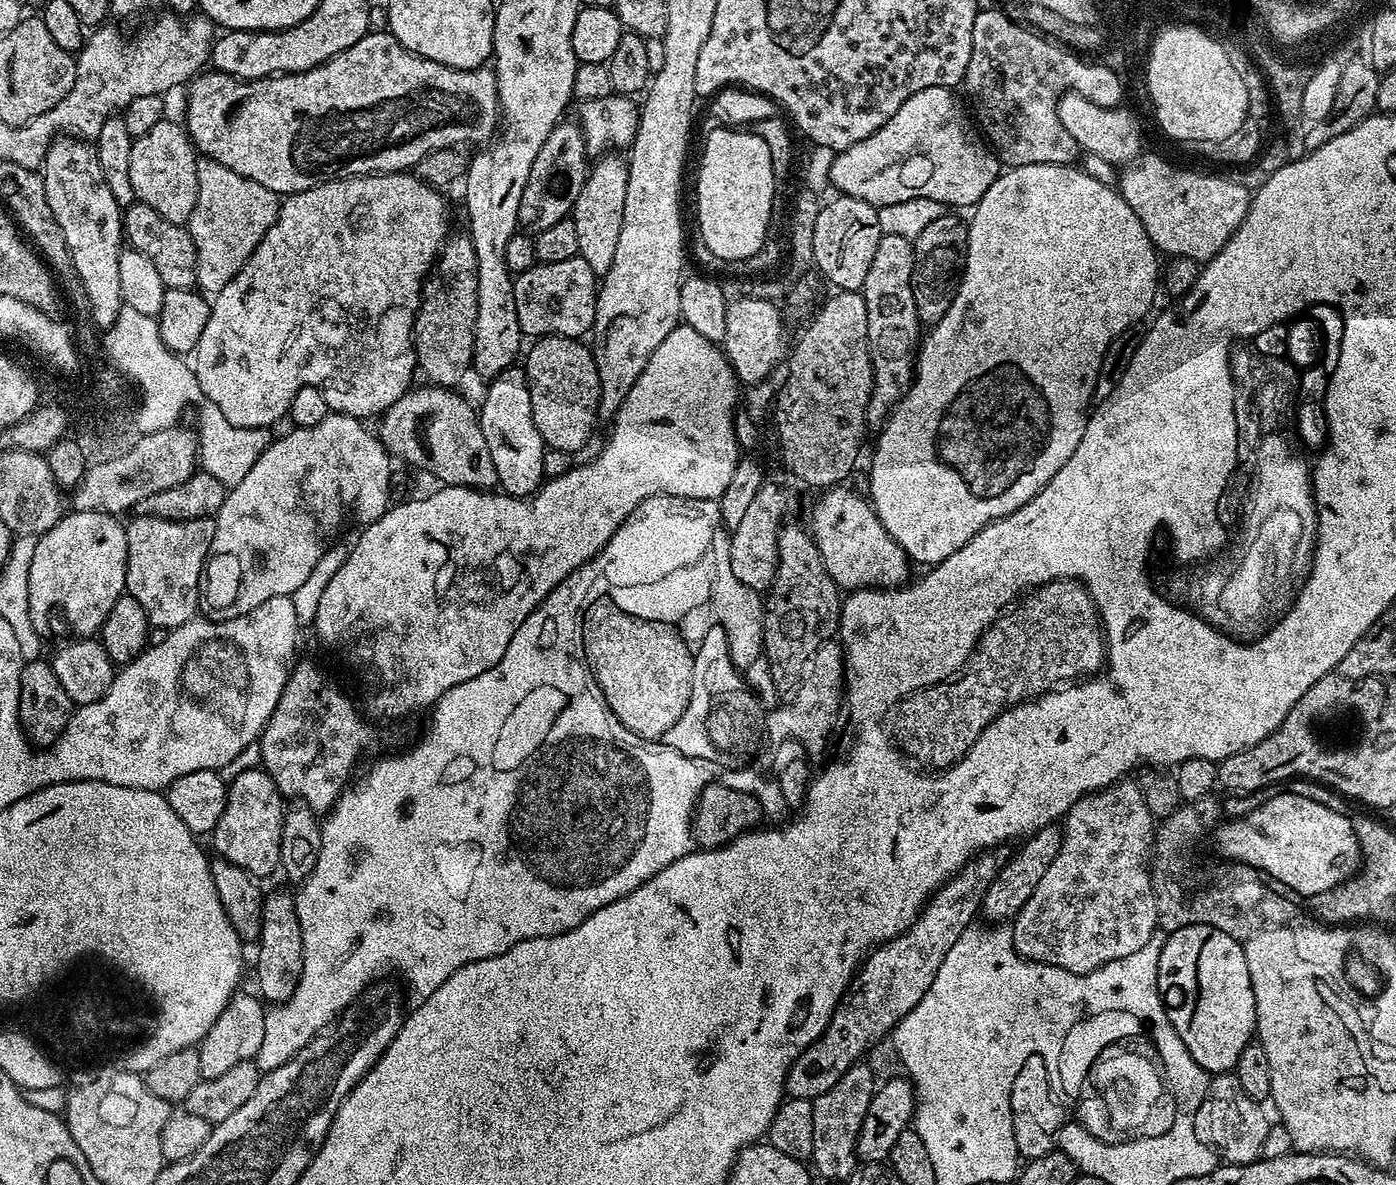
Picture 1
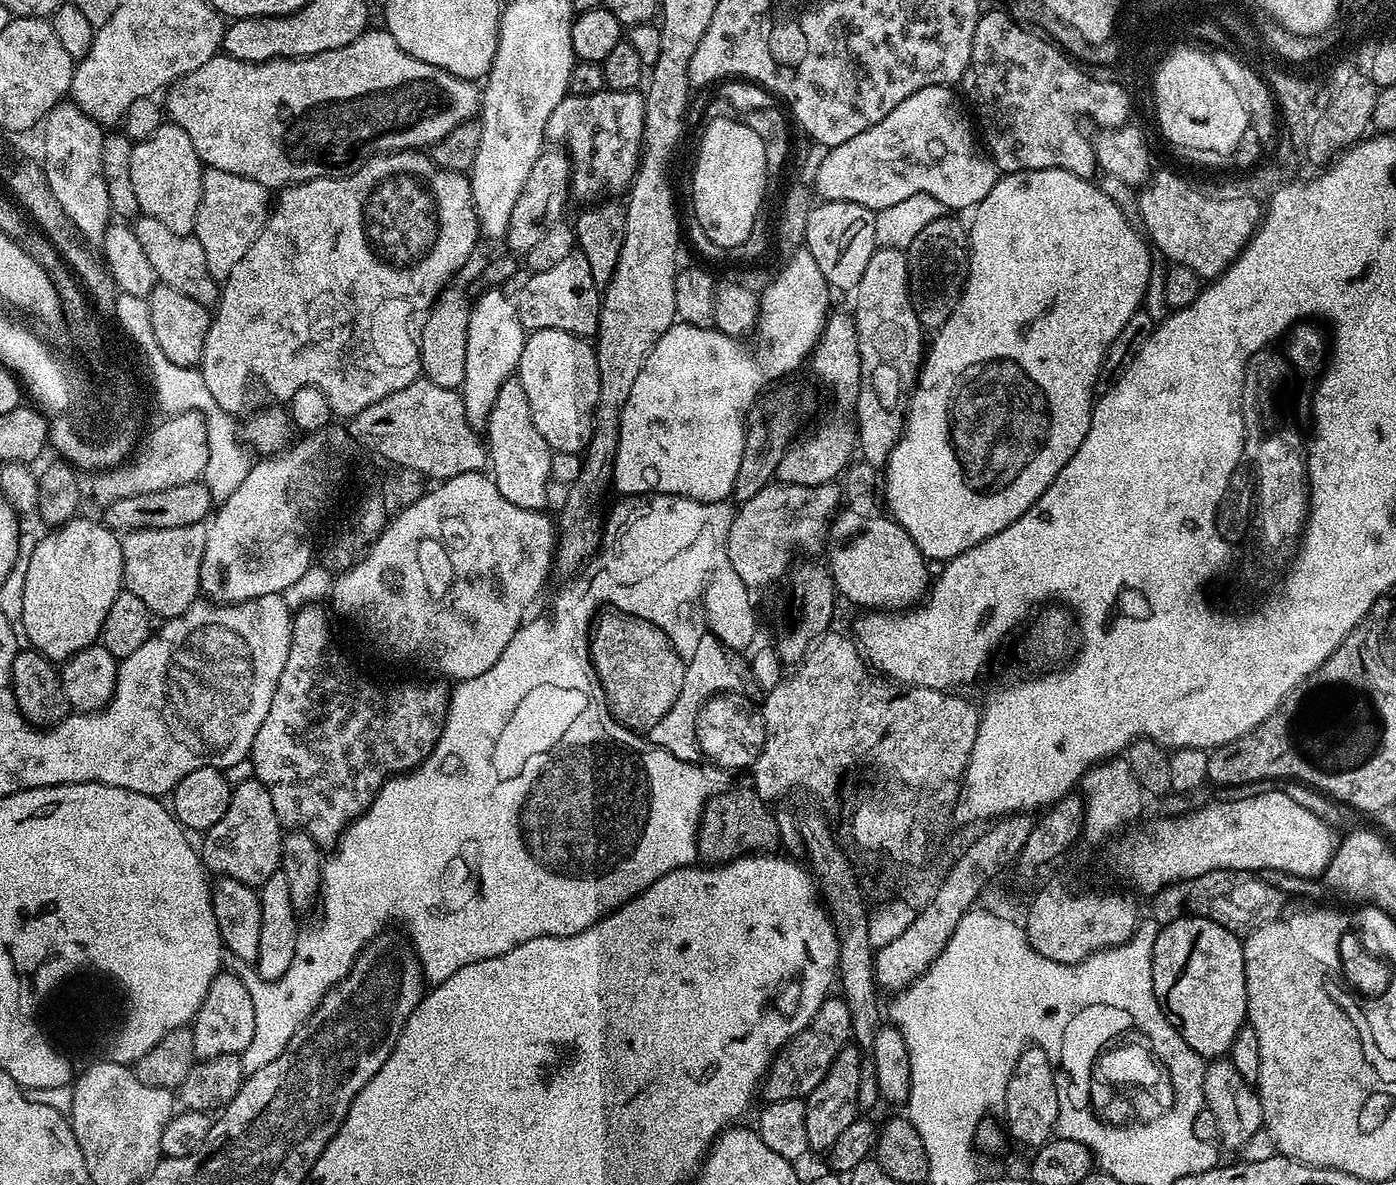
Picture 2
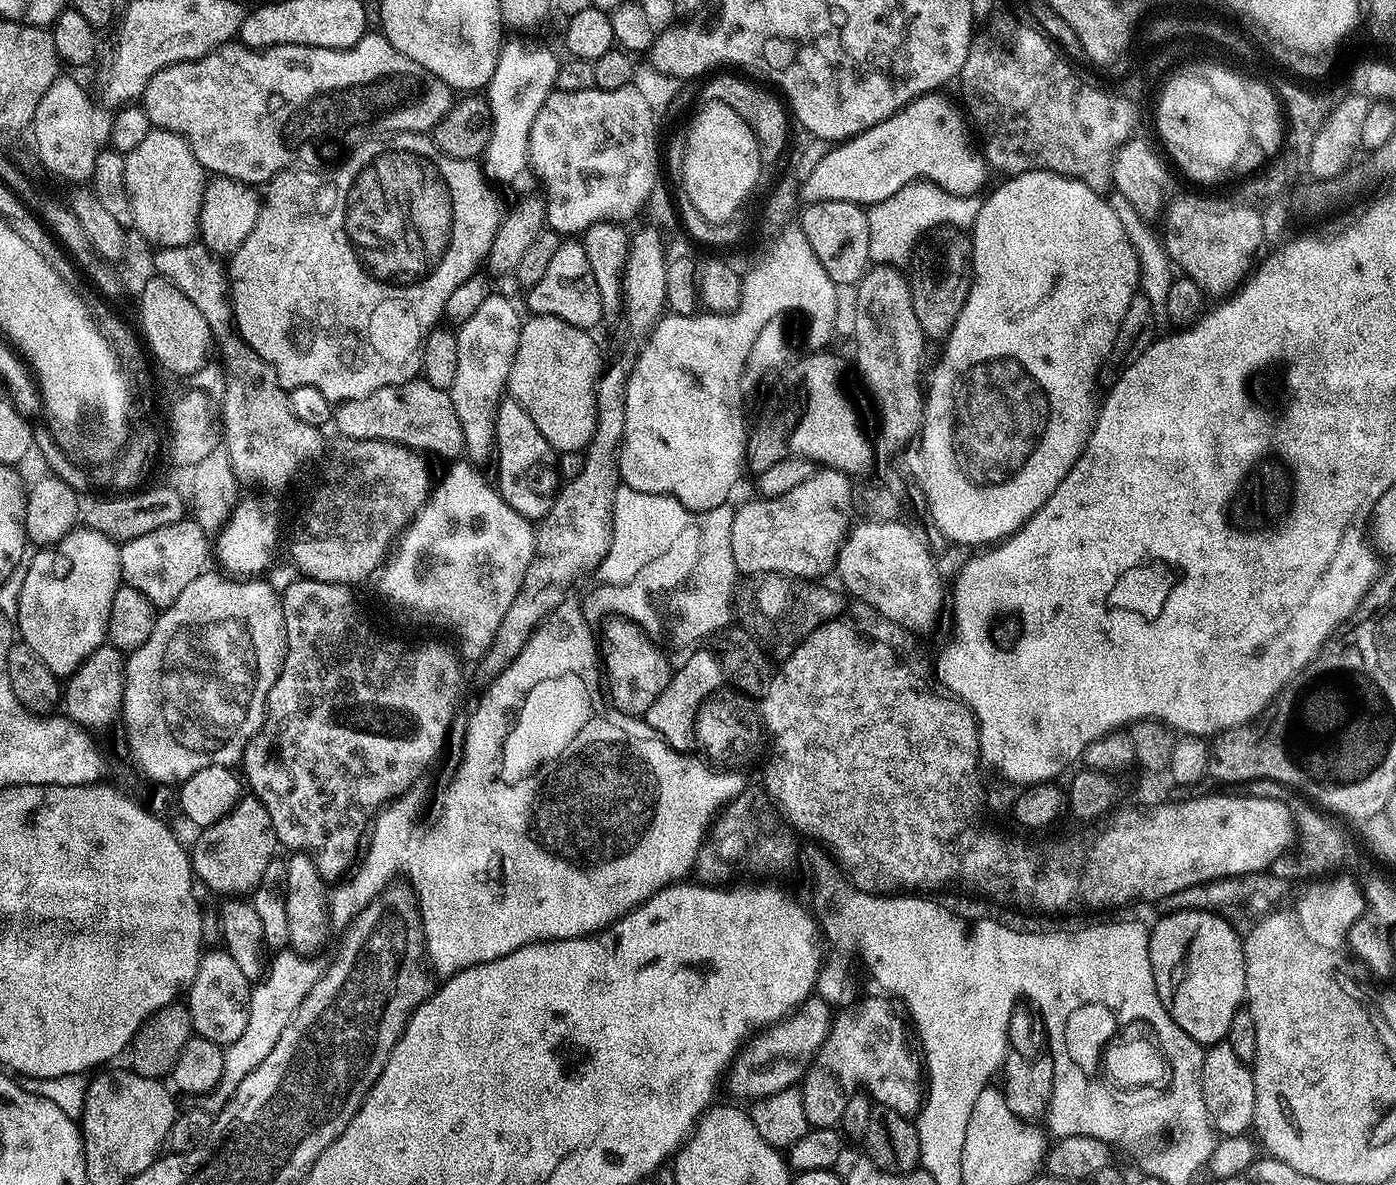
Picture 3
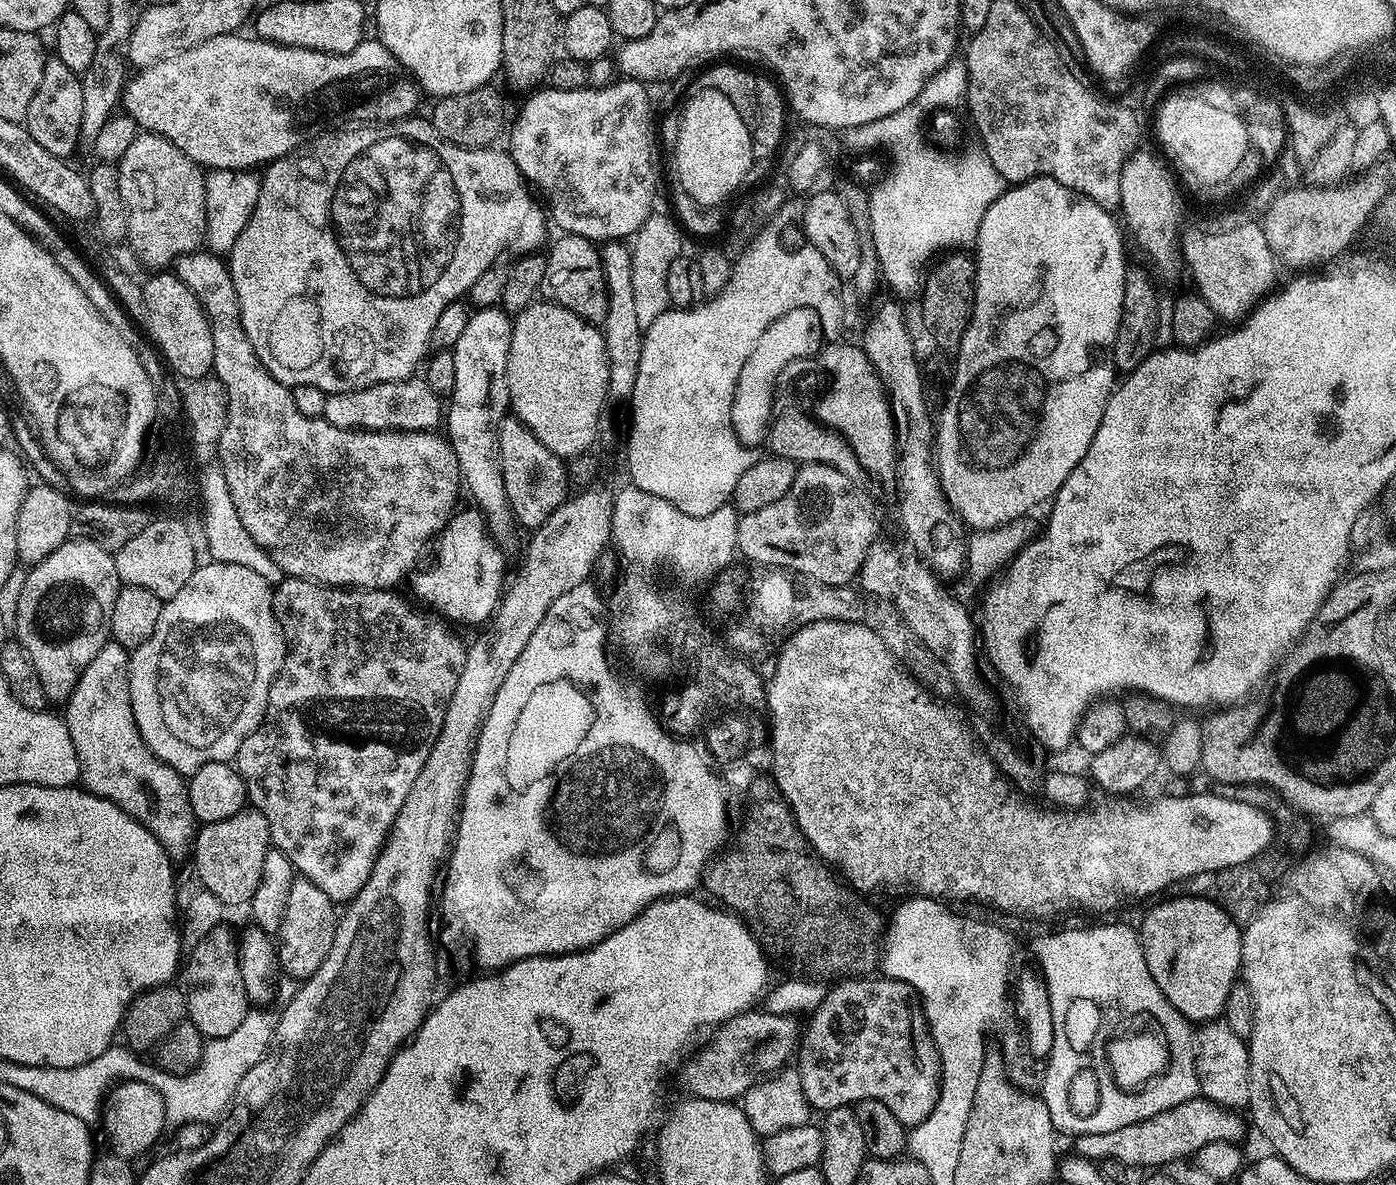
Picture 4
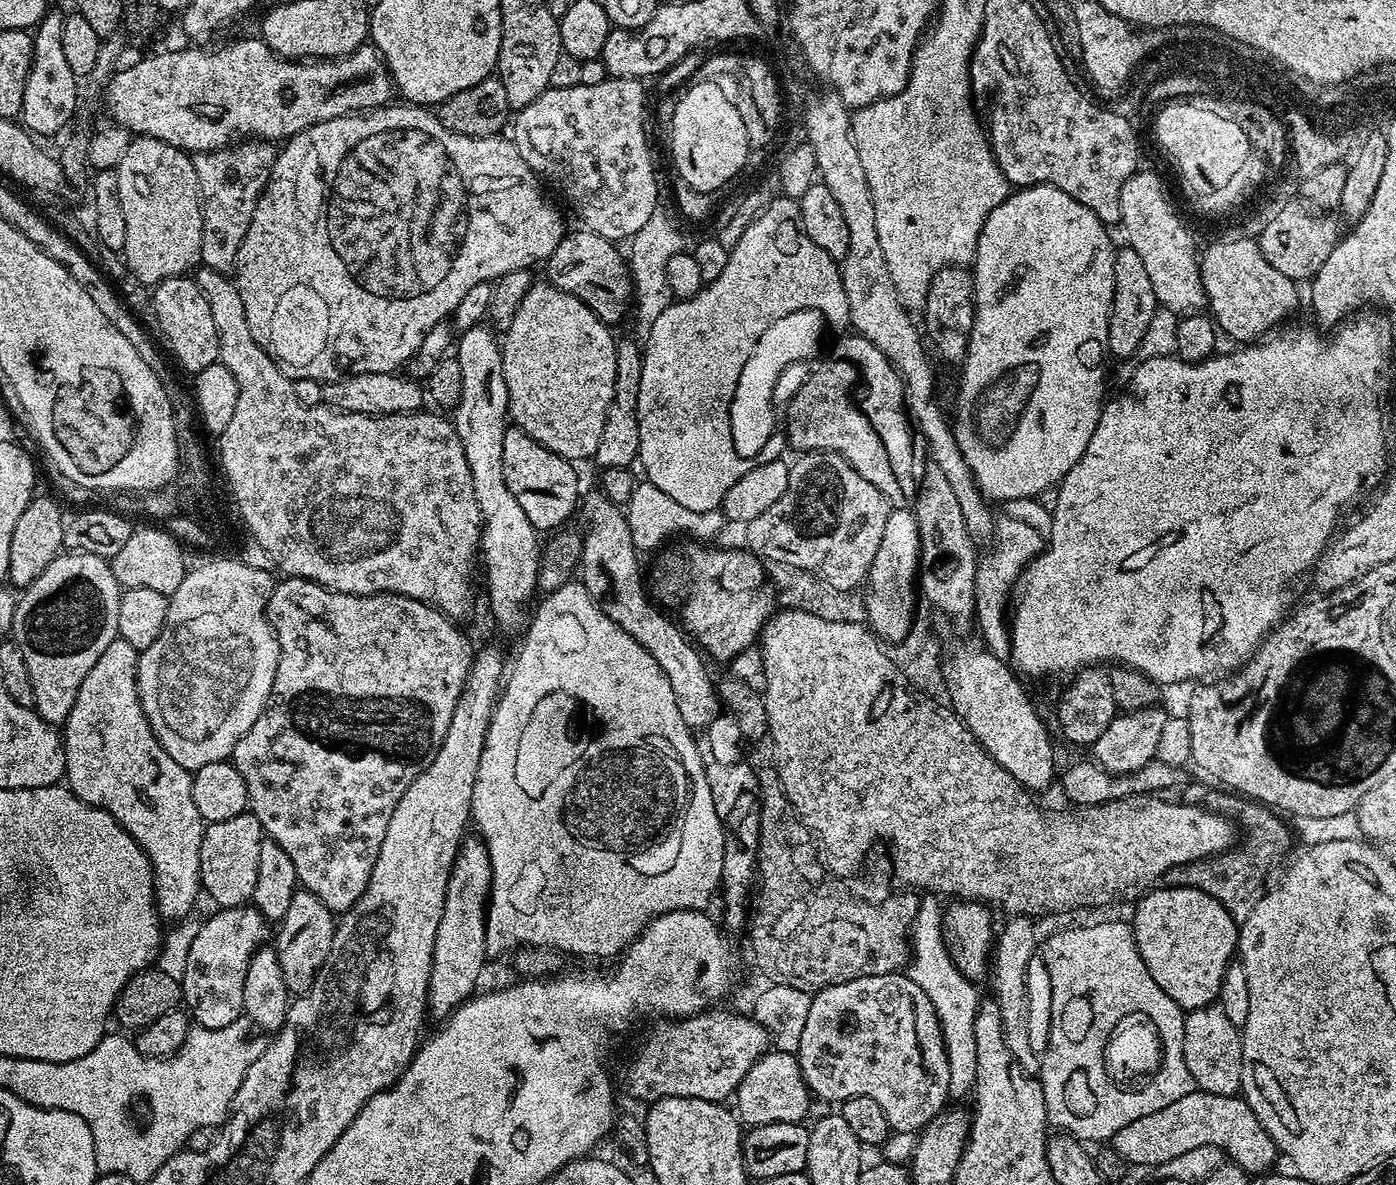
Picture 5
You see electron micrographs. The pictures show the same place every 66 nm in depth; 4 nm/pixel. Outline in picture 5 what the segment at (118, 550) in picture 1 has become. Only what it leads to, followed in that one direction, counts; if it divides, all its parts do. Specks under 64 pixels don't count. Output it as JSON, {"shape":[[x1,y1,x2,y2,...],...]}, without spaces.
{"shape":[[68,552,56,556,54,562,50,562,50,566,46,566,46,570,42,570,42,574,38,574,38,578,23,589,22,595,16,601,16,613,12,619,10,636,15,640,18,650,22,650,22,658,26,658,26,670,30,670,30,686,34,690,34,711,40,715,41,720,53,726,60,726,68,719,70,710,78,698,78,690,82,686,82,682,86,682,86,674,90,674,90,670,94,670,94,662,98,662,98,658,102,658,102,650,106,650,106,646,118,638,118,606,121,595,122,589,114,578,111,563,103,556,85,552]]}

